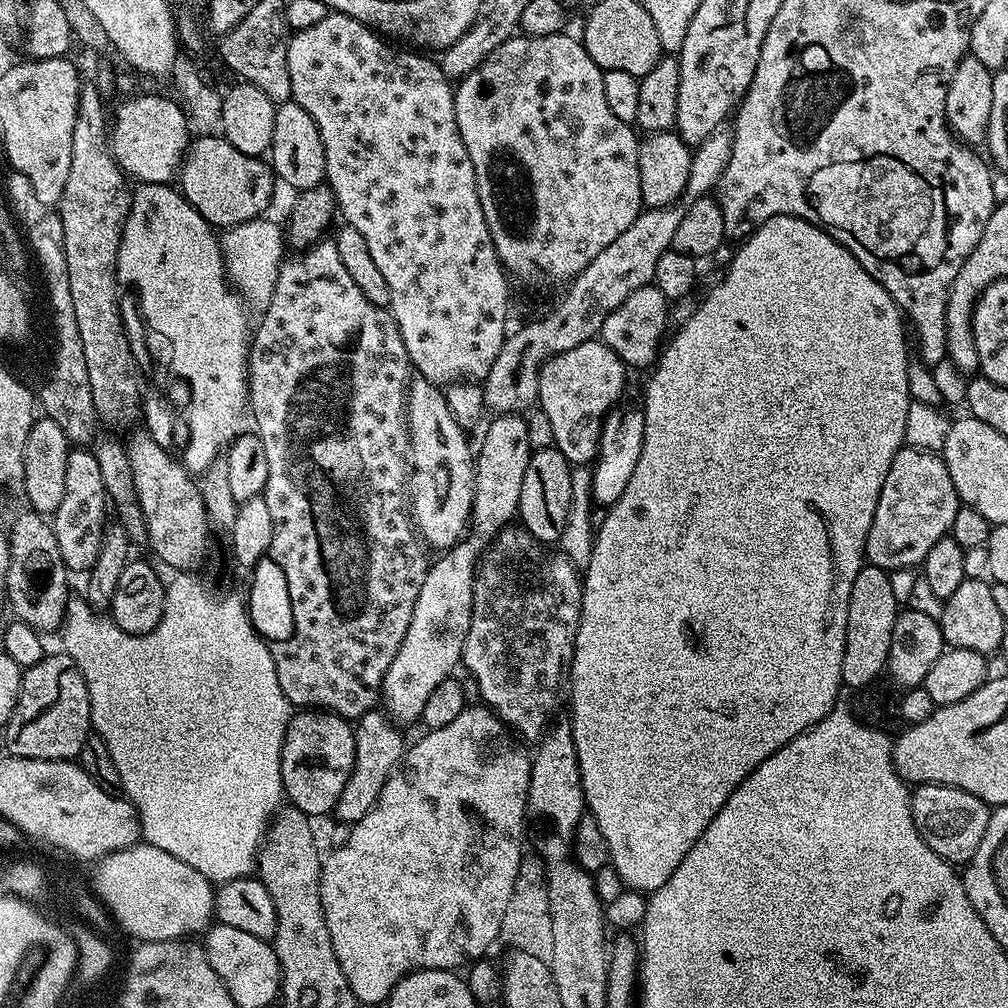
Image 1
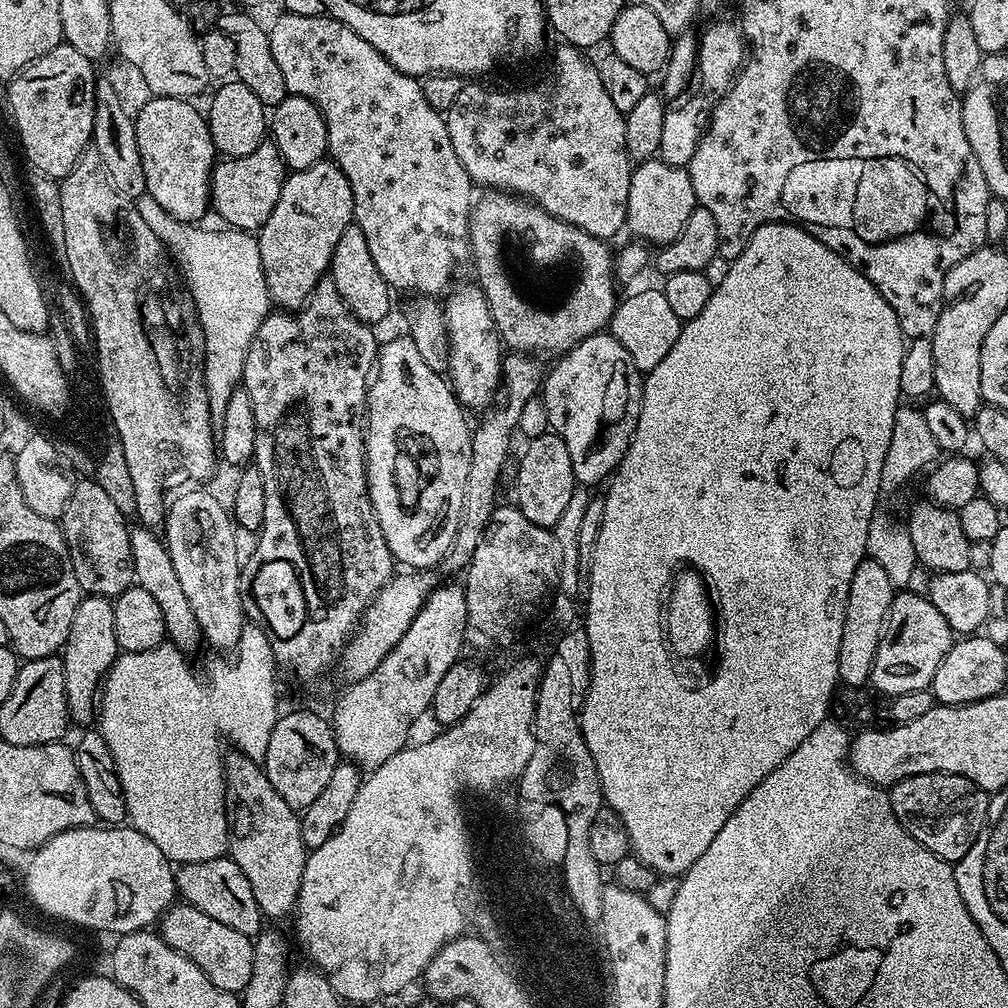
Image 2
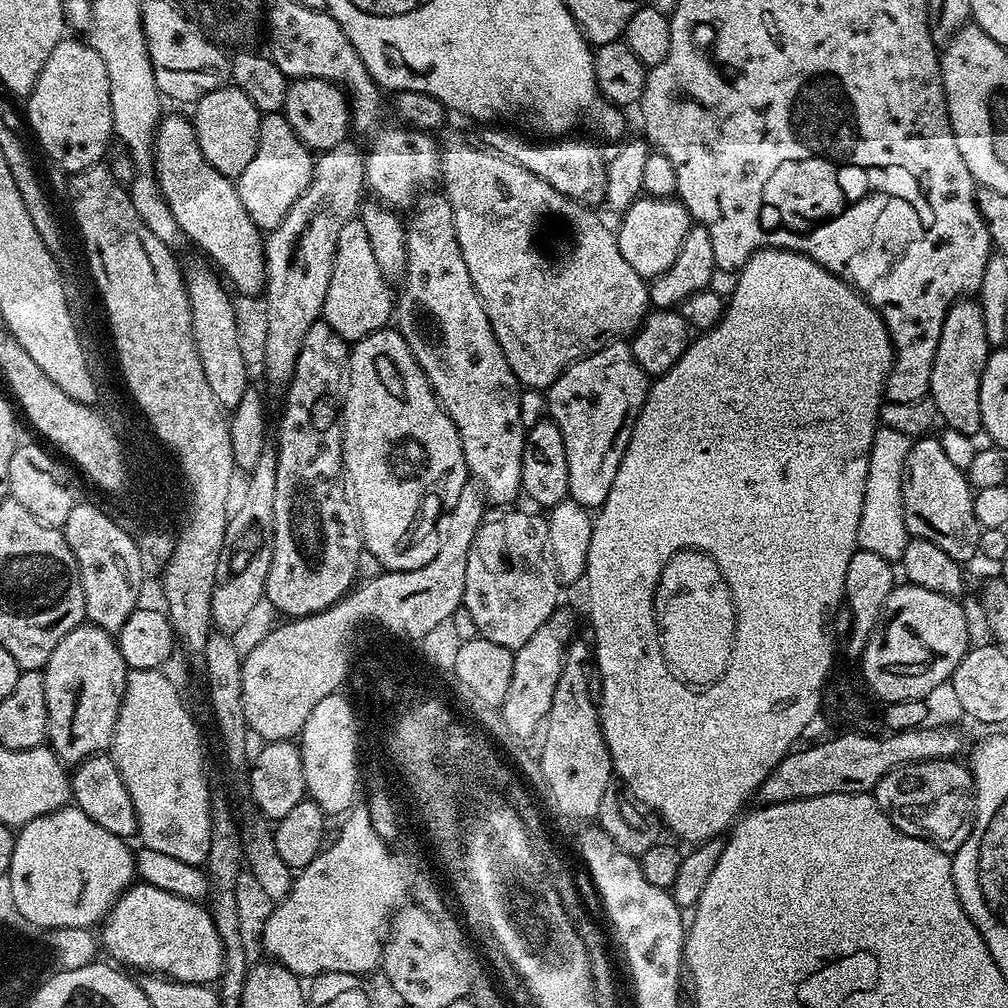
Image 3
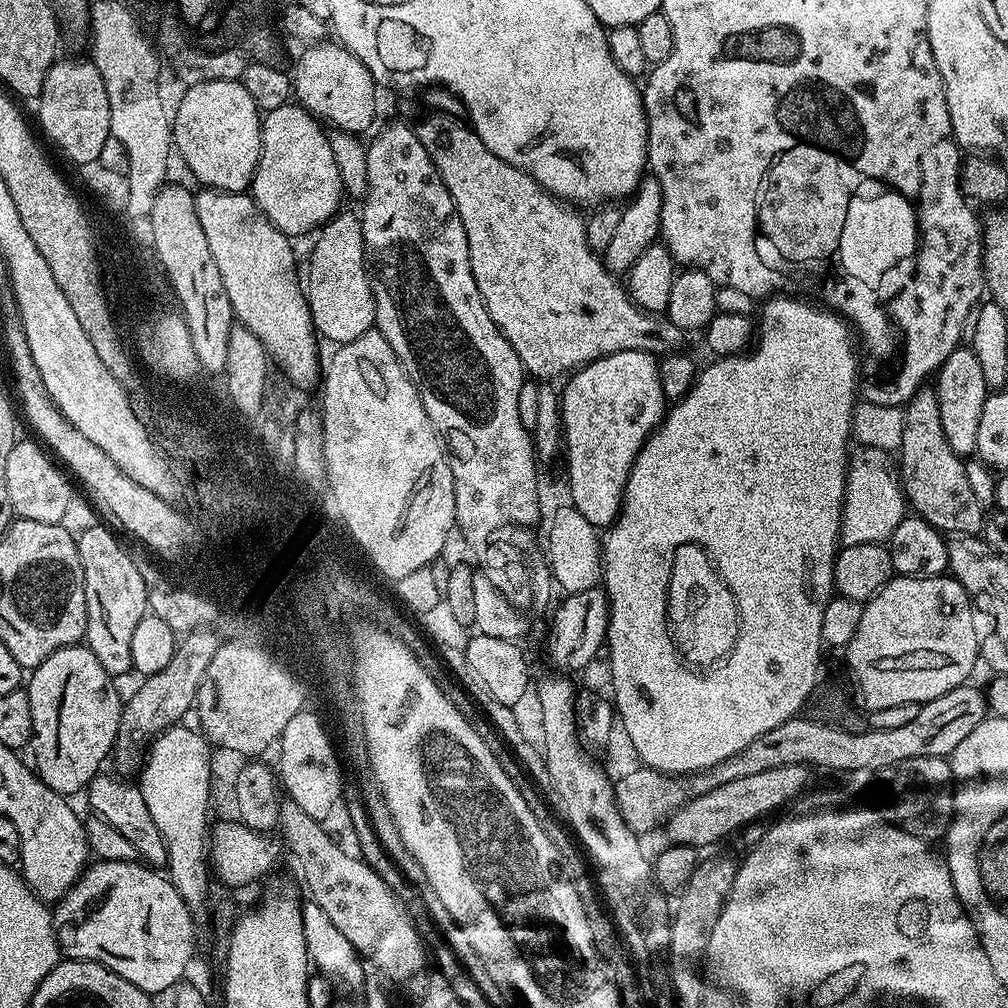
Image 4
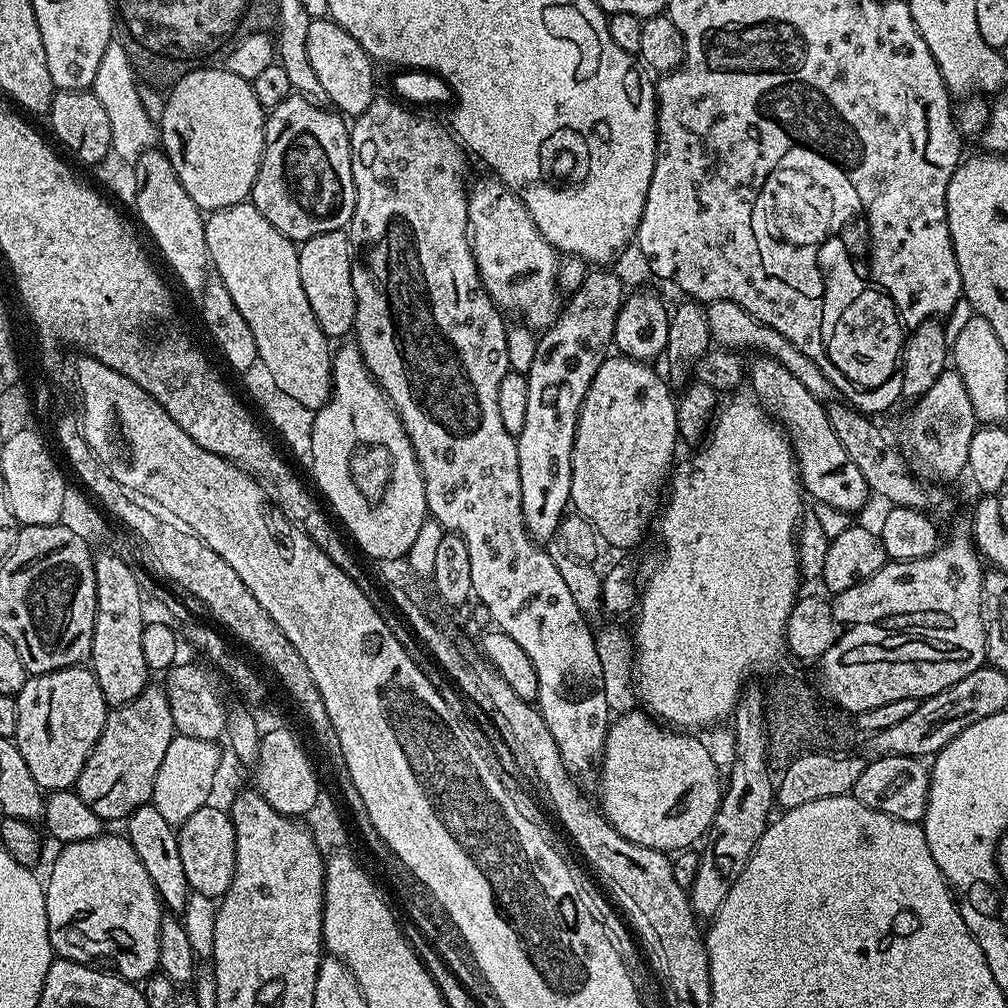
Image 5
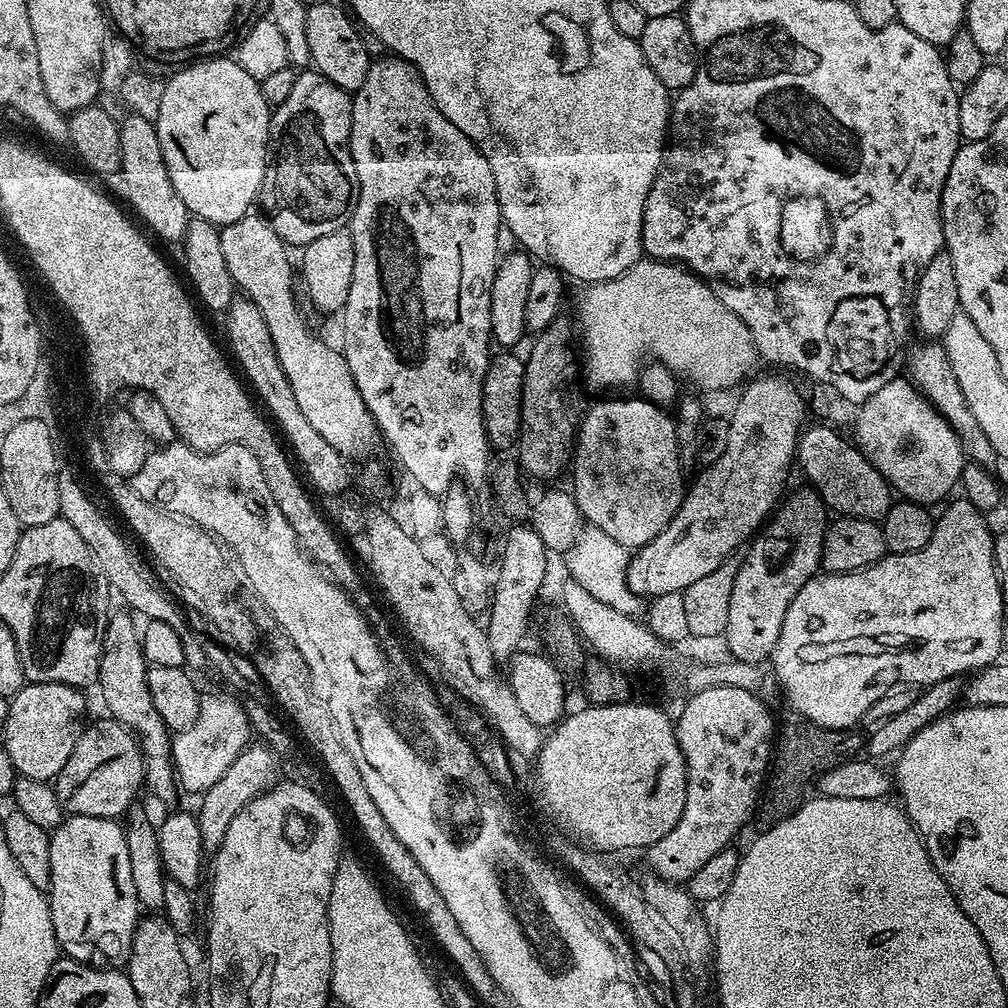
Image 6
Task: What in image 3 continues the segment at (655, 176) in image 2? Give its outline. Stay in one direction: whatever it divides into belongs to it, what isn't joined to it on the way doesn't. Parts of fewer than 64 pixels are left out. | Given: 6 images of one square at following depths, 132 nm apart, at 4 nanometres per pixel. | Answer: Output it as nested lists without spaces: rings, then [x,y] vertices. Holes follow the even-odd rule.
[[[641,195],[619,217],[620,228],[616,232],[618,250],[622,250],[622,258],[634,266],[634,270],[646,282],[655,276],[670,270],[674,266],[674,258],[678,258],[678,250],[682,250],[682,238],[694,226],[694,221],[686,206],[679,199],[666,196]]]

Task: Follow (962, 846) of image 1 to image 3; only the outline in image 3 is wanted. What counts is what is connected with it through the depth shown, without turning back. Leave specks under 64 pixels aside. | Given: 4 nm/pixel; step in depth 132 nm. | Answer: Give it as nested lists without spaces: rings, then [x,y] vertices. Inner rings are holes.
[[[959,759],[947,760],[919,760],[913,764],[899,764],[890,774],[886,774],[876,783],[874,795],[878,806],[902,830],[911,836],[917,836],[930,843],[938,845],[940,849],[949,854],[955,854],[970,838],[972,822],[976,818],[976,787],[972,777],[972,769],[967,763],[959,764]]]

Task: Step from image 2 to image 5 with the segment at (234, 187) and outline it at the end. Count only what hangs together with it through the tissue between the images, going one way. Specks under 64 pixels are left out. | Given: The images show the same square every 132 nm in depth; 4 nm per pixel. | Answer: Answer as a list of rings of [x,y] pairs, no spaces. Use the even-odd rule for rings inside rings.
[[[295,94],[288,96],[282,106],[271,109],[264,122],[264,156],[260,160],[250,203],[263,214],[266,222],[270,222],[270,226],[293,242],[347,229],[354,214],[356,191],[352,173],[352,137],[345,117],[335,110],[314,106]]]

